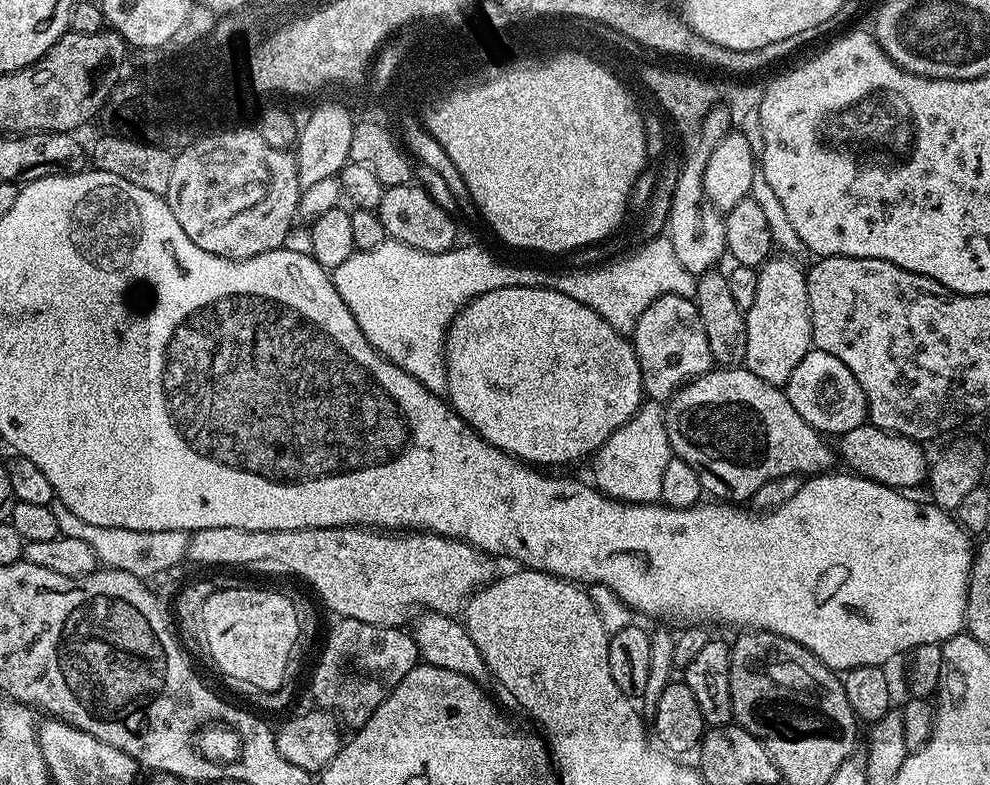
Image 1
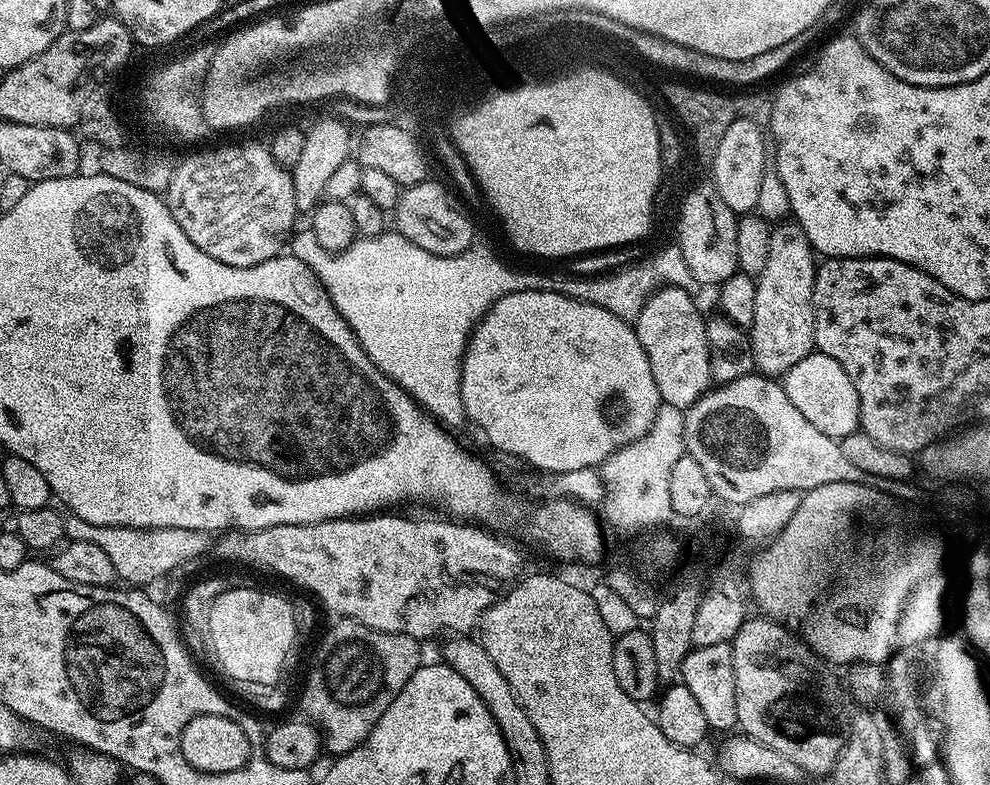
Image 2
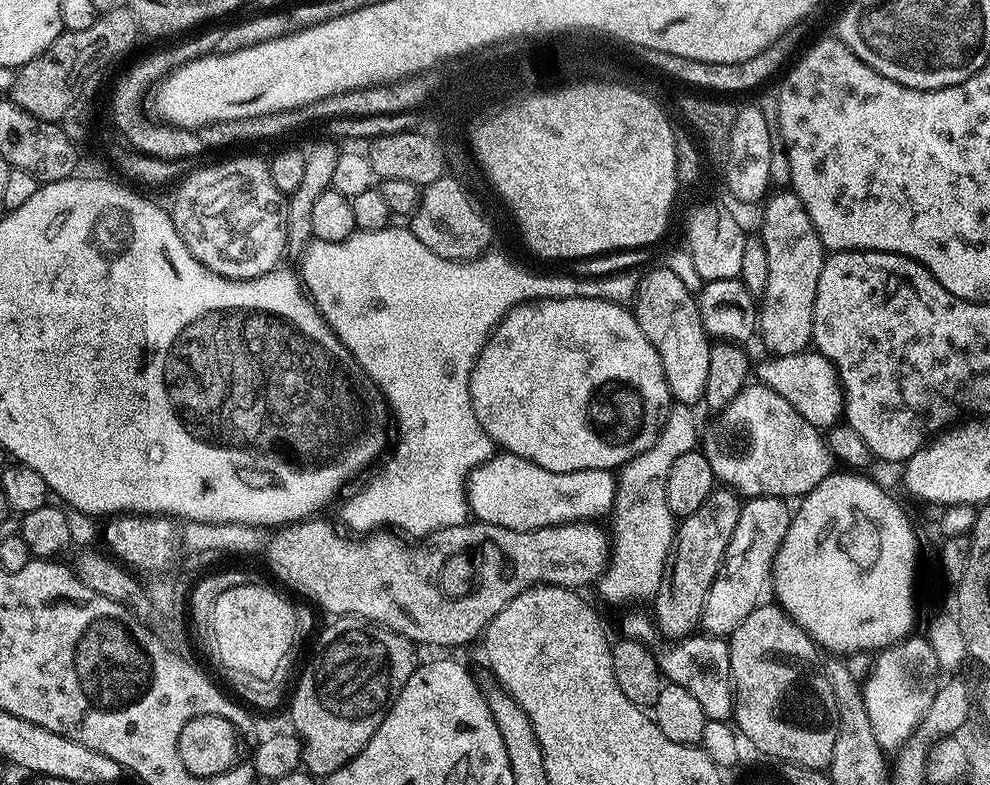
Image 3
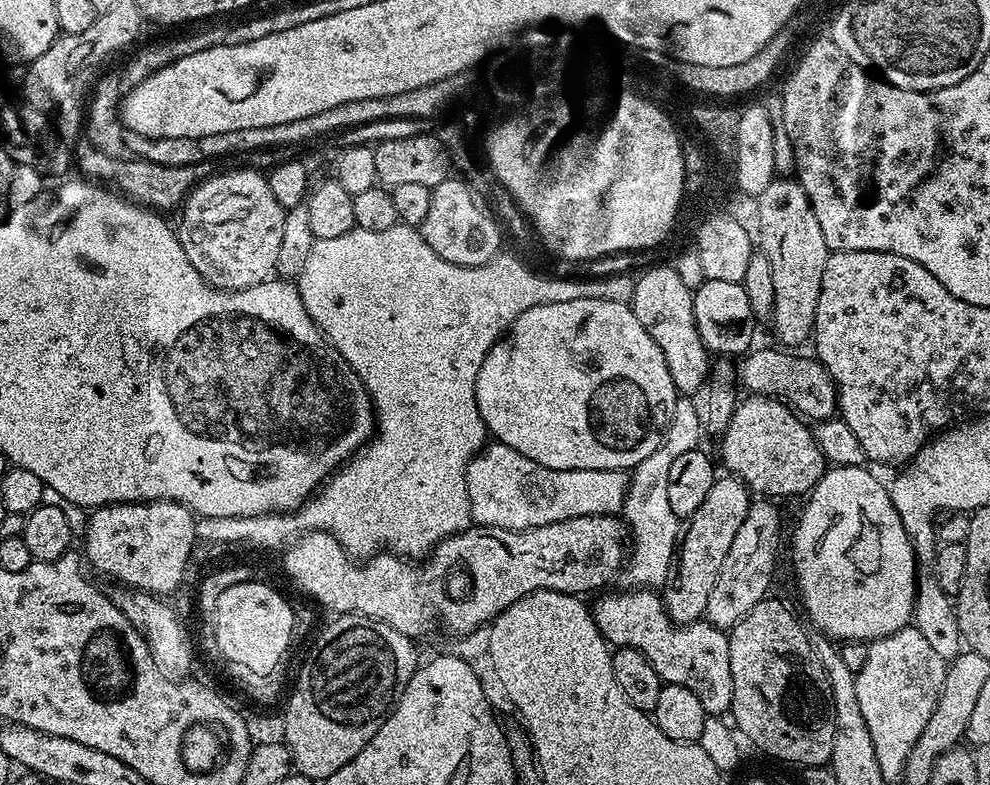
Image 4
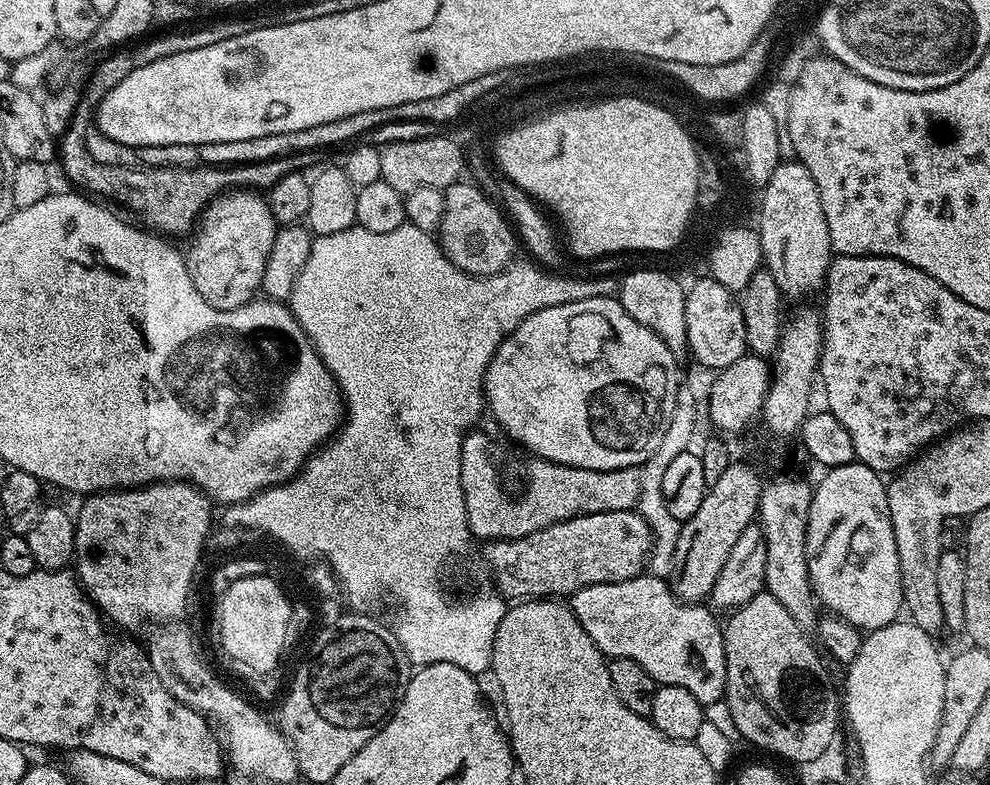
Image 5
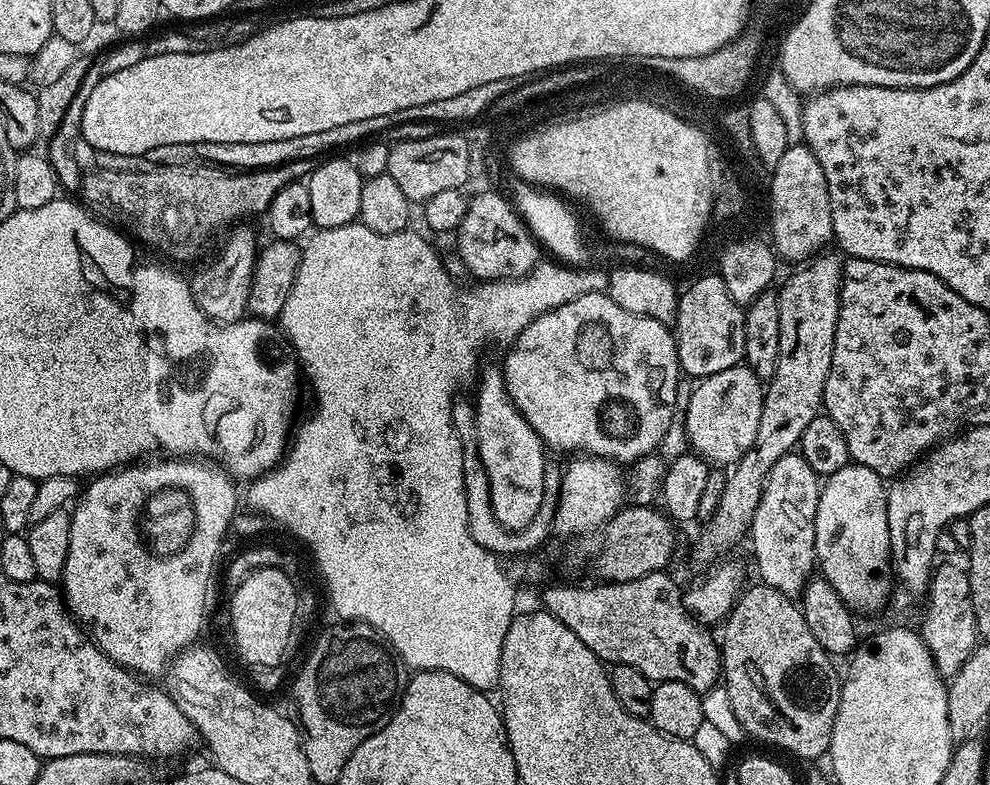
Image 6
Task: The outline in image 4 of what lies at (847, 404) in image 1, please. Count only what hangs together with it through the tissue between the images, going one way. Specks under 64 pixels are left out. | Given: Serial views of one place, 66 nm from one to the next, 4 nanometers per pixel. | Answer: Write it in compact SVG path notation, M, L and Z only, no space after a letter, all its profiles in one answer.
M779 347L758 348L749 351L743 357L744 365L741 363L738 368L739 383L743 387L745 384L749 393L779 398L794 406L801 417L812 422L831 420L837 415L836 383L832 381L832 375L824 369L819 359L811 355L791 356L788 353L791 351L781 350Z

